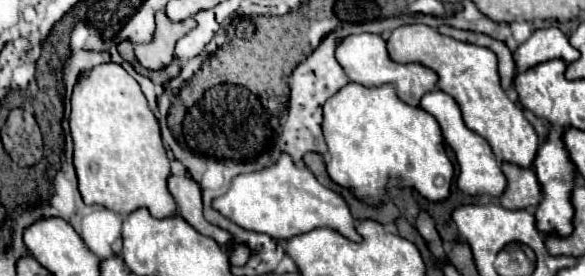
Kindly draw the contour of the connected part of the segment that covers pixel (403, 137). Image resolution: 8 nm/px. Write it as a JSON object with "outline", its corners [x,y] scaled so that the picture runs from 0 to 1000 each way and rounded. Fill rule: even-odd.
{"outline":[[[597,297],[586,312],[552,384],[552,493],[562,529],[559,630],[627,739],[651,739],[662,638],[689,645],[689,674],[709,681],[733,725],[768,710],[774,594],[761,558],[747,435],[726,399],[685,370],[665,304],[624,319]]]}

